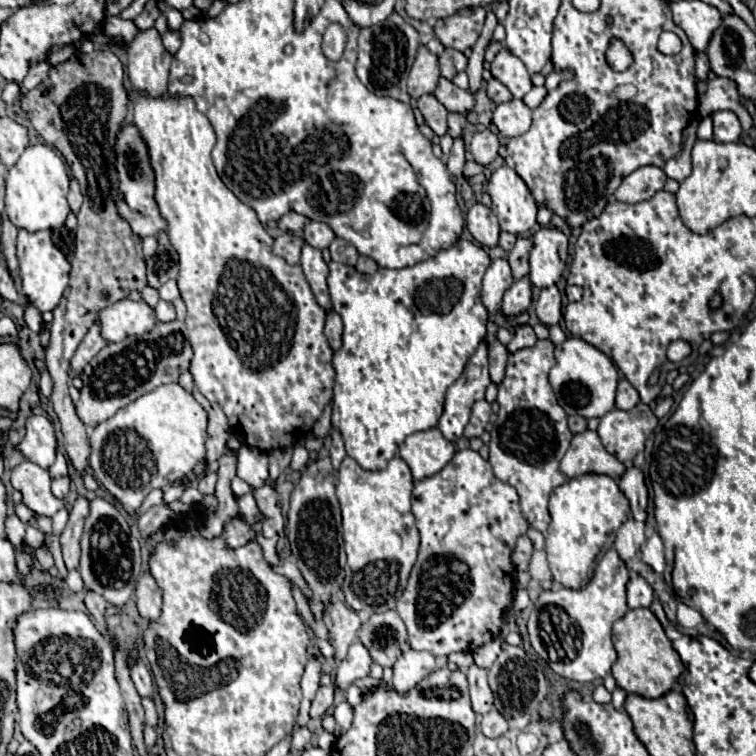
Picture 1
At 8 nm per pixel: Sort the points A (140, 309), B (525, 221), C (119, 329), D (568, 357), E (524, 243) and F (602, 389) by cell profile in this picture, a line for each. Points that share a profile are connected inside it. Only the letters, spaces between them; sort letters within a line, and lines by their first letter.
A C
B
D F
E

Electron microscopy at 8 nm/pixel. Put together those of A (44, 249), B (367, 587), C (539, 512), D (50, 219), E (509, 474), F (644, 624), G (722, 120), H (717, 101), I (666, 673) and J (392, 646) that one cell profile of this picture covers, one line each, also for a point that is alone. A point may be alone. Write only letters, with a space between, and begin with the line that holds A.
A
B
C E
D
F I
G
H
J

